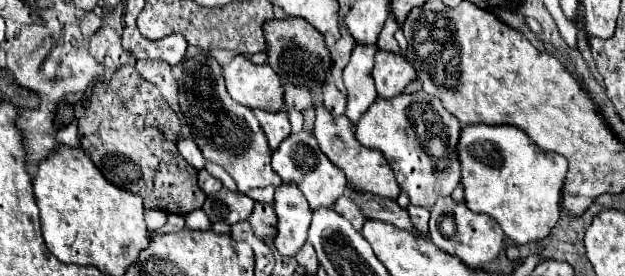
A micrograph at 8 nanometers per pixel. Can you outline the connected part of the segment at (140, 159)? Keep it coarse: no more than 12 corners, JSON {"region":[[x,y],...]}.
{"region":[[131,65],[77,121],[103,177],[145,209],[207,195],[171,105]]}

